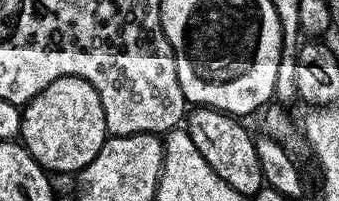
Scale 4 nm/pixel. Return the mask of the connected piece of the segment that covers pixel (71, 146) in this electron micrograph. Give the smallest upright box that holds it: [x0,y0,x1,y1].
[19,77,109,171]

